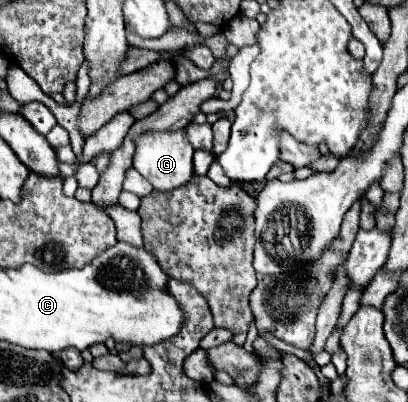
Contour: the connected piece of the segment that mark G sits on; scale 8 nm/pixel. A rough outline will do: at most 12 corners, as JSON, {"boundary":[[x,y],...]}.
{"boundary":[[186,131],[136,139],[134,169],[158,191],[194,177]]}

